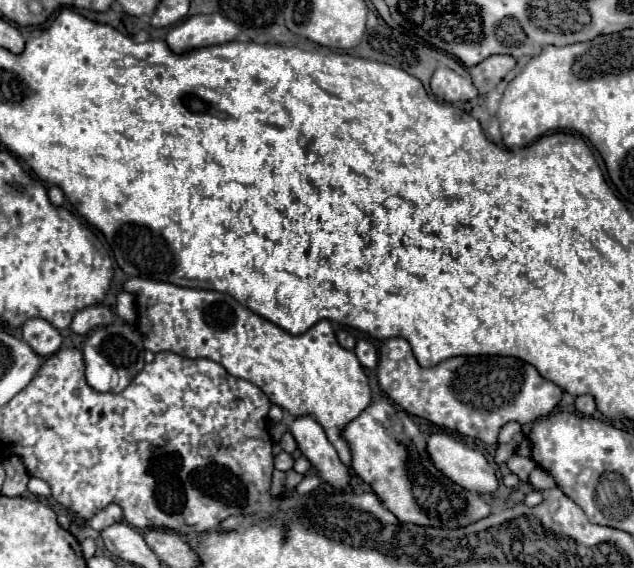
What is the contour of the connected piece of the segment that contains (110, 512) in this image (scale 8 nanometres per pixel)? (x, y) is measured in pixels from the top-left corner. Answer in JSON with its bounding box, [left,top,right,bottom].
[93,504,123,520]

